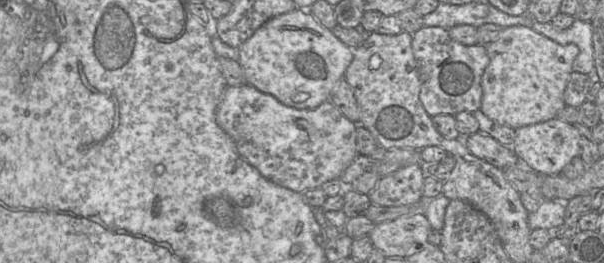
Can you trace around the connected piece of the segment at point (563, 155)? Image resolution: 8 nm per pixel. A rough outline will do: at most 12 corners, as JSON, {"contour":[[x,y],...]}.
{"contour":[[558,118],[520,127],[511,146],[541,175],[581,155],[576,127]]}

